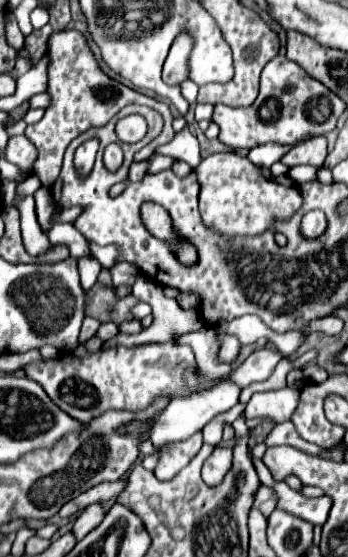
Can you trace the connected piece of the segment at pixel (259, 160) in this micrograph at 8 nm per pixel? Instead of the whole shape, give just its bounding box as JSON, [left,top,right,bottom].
[247,142,293,168]

